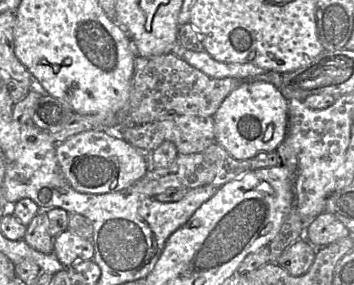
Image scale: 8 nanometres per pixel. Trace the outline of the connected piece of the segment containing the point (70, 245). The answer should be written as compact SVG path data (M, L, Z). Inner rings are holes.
M65 230L54 238L54 254L64 267L94 257L92 240L85 239L76 233Z

